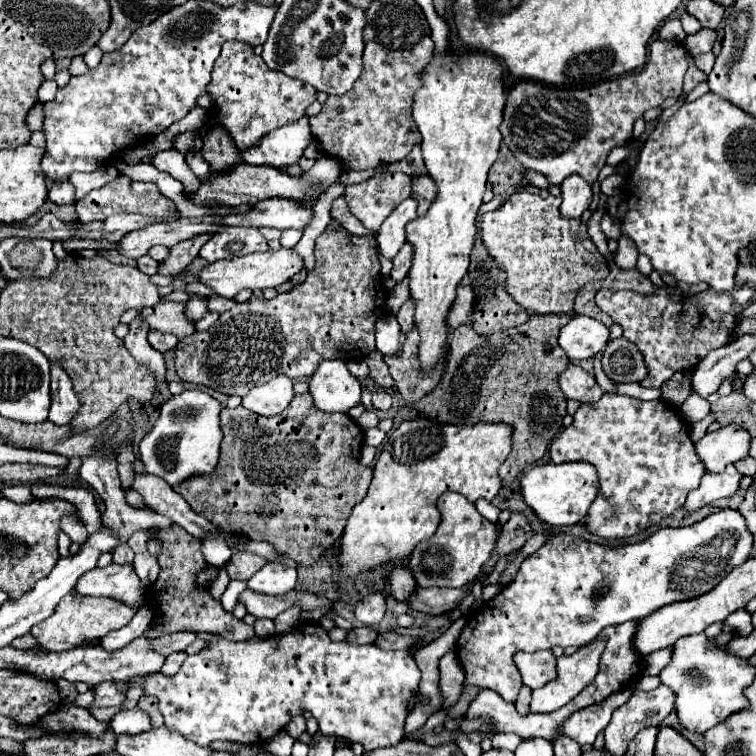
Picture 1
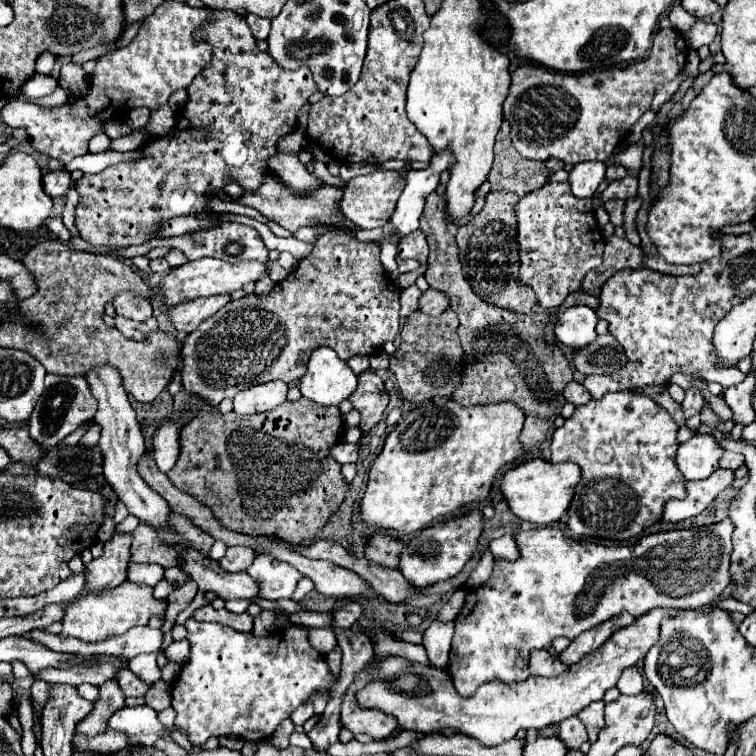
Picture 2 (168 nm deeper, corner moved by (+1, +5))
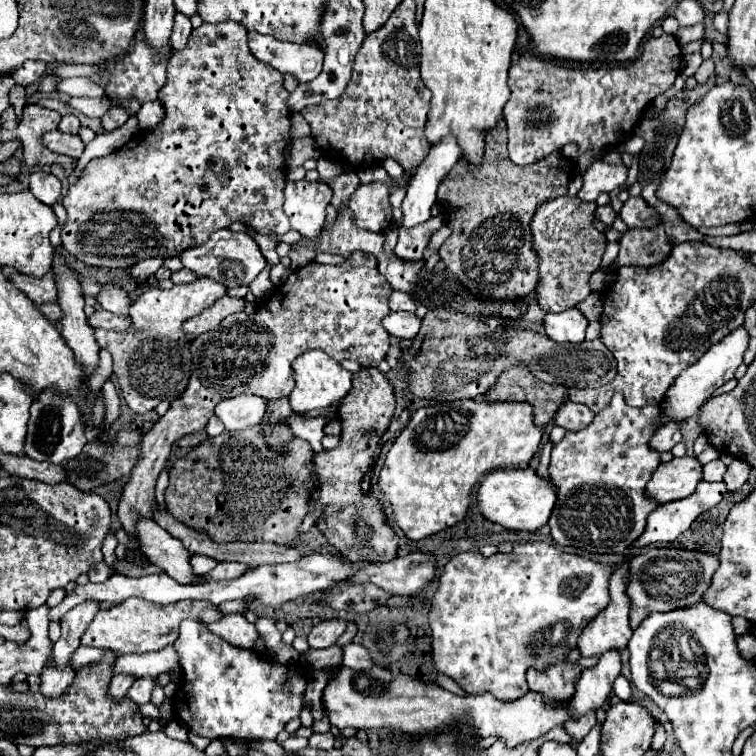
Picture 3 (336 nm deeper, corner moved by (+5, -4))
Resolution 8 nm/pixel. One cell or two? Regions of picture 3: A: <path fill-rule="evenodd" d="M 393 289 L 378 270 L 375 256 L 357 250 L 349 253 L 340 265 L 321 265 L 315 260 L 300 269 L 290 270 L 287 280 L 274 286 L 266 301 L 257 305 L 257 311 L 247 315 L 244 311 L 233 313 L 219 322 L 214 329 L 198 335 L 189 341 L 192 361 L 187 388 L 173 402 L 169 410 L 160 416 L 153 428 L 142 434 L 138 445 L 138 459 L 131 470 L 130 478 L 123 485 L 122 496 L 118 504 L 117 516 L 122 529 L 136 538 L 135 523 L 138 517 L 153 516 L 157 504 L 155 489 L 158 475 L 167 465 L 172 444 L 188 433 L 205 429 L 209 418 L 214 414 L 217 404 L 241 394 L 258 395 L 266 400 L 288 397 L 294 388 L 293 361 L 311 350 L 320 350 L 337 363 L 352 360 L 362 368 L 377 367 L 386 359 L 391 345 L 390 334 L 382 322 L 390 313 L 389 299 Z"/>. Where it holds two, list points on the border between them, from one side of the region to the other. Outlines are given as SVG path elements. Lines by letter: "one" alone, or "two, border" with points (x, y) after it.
A: one

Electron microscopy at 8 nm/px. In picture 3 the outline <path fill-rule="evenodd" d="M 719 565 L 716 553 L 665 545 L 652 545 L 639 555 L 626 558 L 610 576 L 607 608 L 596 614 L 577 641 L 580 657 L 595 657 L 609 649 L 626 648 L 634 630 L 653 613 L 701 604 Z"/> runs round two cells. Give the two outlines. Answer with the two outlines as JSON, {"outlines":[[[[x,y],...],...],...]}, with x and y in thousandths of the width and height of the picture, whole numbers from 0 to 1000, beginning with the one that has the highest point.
{"outlines":[[[[862,721],[845,734],[832,737],[828,787],[833,794],[831,823],[835,833],[843,832],[864,811],[910,804],[931,796],[933,783],[937,783],[951,747],[947,731],[880,721]]],[[[828,738],[823,746],[816,749],[815,754],[807,762],[804,770],[806,778],[806,796],[799,810],[788,812],[788,816],[779,823],[776,829],[771,832],[766,847],[763,848],[763,860],[767,869],[778,870],[787,869],[800,864],[802,860],[813,858],[820,860],[828,857],[837,833],[831,823],[831,813],[833,810],[833,794],[828,787],[828,770],[831,770],[831,739]]]]}

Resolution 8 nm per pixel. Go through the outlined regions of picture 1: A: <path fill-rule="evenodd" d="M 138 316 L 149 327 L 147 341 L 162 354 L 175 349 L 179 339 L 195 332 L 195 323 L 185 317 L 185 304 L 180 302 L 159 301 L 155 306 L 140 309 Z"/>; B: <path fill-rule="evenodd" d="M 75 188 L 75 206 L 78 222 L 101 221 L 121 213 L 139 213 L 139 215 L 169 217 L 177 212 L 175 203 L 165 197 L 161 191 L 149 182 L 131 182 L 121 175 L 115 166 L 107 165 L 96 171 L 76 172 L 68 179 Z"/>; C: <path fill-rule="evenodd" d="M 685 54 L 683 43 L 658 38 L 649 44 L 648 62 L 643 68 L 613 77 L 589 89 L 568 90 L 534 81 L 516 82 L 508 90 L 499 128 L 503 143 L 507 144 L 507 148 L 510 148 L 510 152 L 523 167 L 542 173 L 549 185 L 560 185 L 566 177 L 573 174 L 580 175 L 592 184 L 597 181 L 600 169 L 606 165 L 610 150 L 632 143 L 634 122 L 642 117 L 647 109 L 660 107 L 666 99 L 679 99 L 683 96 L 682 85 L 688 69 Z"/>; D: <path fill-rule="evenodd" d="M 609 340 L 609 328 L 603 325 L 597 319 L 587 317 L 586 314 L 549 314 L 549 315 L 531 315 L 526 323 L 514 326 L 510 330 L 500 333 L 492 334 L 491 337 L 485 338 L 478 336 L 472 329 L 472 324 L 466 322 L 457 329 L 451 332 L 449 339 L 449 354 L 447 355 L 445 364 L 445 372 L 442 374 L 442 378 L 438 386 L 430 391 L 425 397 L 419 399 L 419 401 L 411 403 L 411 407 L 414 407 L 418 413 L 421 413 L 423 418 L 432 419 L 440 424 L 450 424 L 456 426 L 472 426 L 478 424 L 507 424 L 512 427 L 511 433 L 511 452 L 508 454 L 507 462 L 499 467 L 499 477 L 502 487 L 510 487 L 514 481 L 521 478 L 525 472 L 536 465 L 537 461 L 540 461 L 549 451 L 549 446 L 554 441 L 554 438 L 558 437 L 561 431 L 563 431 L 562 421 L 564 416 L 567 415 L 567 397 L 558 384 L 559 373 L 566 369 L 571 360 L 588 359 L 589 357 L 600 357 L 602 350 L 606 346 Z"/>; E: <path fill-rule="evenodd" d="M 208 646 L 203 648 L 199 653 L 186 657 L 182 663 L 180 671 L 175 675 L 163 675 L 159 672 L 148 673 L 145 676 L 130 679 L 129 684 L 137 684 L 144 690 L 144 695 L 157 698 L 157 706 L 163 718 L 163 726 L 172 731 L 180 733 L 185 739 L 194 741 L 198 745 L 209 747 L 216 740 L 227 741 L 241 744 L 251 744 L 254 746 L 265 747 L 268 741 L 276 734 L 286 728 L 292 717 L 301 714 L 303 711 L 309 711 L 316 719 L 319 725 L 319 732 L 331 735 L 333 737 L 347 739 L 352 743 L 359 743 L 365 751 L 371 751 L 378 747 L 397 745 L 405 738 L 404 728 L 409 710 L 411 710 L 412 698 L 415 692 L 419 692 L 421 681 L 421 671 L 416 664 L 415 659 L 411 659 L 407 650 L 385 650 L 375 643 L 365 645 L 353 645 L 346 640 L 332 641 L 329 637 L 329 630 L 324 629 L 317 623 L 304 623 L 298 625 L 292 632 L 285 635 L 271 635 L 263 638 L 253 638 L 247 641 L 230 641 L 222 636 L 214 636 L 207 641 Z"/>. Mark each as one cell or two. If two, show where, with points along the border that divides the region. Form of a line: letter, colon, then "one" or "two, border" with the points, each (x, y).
A: two, border (148, 331), (155, 330), (170, 333), (178, 339)
B: two, border (120, 174), (102, 186), (90, 190), (75, 203)
C: one
D: two, border (573, 314), (559, 330), (557, 336), (557, 344), (570, 360)
E: one

